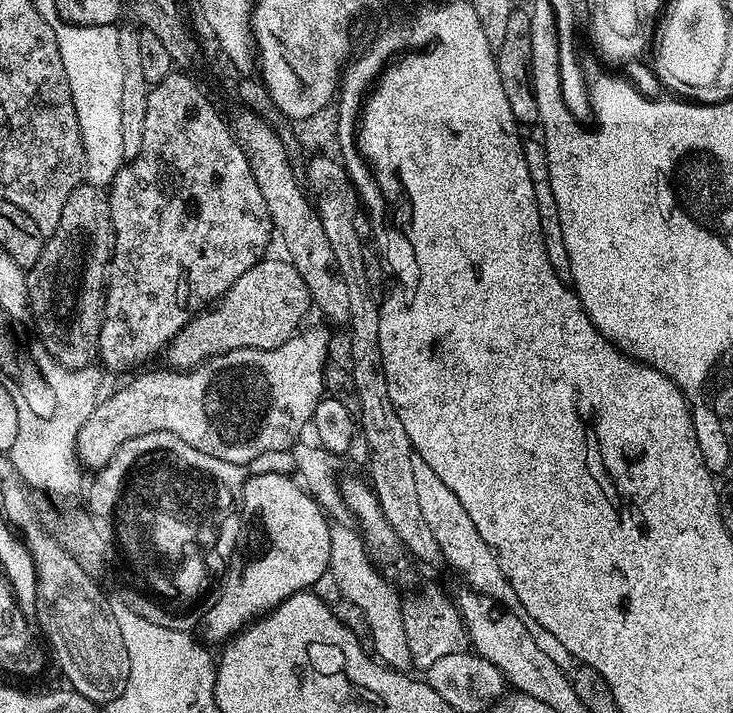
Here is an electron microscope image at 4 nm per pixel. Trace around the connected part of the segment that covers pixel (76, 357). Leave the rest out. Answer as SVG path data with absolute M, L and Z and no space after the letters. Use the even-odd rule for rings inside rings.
M81 182L72 191L70 198L66 198L58 230L54 230L45 239L42 254L38 254L38 262L34 262L34 266L26 272L28 304L32 307L33 318L36 319L35 335L46 346L46 350L50 350L52 357L68 368L87 368L97 359L100 350L100 321L104 315L106 277L110 267L109 248L114 240L108 193L103 187L88 183Z

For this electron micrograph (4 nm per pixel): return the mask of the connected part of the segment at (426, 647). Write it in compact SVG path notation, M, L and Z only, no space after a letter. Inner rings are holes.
M406 580L402 586L403 630L406 632L406 642L409 643L413 665L423 670L433 665L443 655L467 651L468 635L463 627L463 619L455 610L453 601L449 601L445 594L432 584L424 588L415 588L414 581Z

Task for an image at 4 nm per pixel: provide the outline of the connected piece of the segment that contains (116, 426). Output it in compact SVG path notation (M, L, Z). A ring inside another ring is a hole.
M307 328L297 331L296 335L291 336L287 342L277 348L234 348L229 352L220 352L217 356L210 356L207 360L197 364L196 367L187 370L148 372L145 376L140 376L137 380L130 381L125 388L118 389L113 396L105 395L97 403L94 414L90 414L90 418L86 418L82 430L76 436L76 454L81 465L85 469L92 468L91 470L104 468L110 462L110 458L116 456L116 451L127 440L138 438L142 434L154 434L155 432L169 432L178 438L182 438L182 442L186 442L186 446L194 446L194 450L202 450L202 454L210 454L214 458L222 458L222 462L245 466L251 465L251 460L256 460L259 456L266 455L267 452L284 452L288 447L289 451L301 439L300 431L306 428L306 425L311 421L318 402L325 395L324 369L330 360L330 357L328 357L328 332L324 328Z

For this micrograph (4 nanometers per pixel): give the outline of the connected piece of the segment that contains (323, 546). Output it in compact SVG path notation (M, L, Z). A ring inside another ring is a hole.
M260 472L245 479L236 551L228 562L217 600L209 606L204 621L198 624L199 635L205 641L231 641L286 598L311 589L312 584L329 571L330 521L316 505L316 499L293 480L280 472Z

